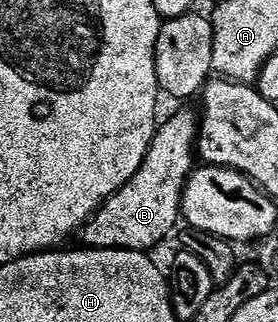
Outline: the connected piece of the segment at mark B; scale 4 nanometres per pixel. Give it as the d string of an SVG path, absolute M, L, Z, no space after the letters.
M187 106L180 107L183 108L180 112L175 112L167 121L160 123L155 130L155 136L151 140L151 145L149 150L145 154L145 162L141 162L141 170L137 170L137 174L133 174L133 178L129 178L129 182L125 182L125 186L121 186L121 190L116 192L106 200L101 207L99 207L98 212L87 221L85 227L82 229L81 237L83 236L82 243L89 248L120 248L121 250L133 250L134 252L146 252L150 253L151 248L155 248L171 231L175 228L175 223L180 223L181 220L181 209L183 206L183 188L187 185L187 179L191 176L193 169L197 164L197 141L199 139L199 121L200 117L195 116L193 113L187 109Z

